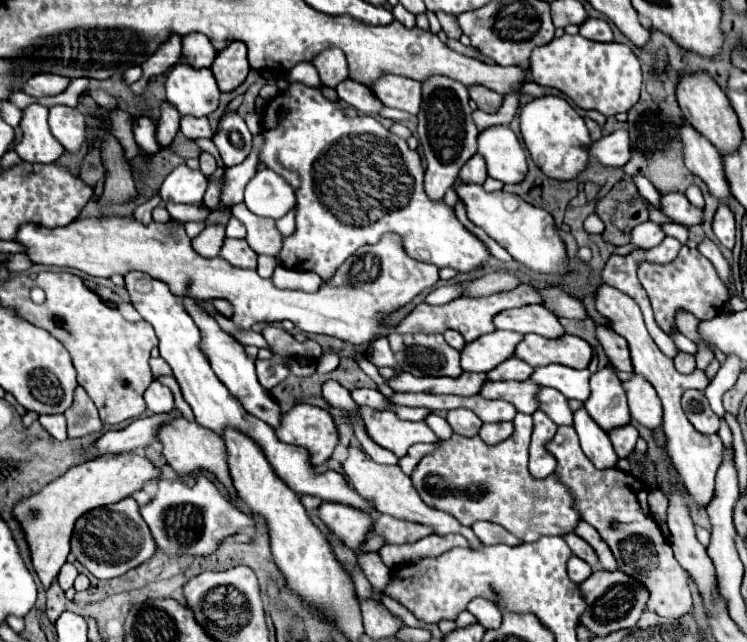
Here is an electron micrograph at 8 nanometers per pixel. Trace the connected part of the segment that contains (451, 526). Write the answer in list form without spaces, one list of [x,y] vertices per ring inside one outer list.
[[[348,448],[348,458],[342,462],[342,468],[344,468],[344,474],[348,478],[348,482],[354,486],[354,490],[366,498],[368,502],[372,502],[372,506],[380,512],[380,514],[390,514],[394,518],[402,518],[402,520],[410,520],[410,522],[420,522],[424,526],[430,526],[434,528],[436,534],[462,534],[472,548],[478,548],[482,546],[476,538],[476,534],[472,532],[472,528],[466,528],[462,526],[454,516],[442,512],[442,510],[436,510],[436,508],[430,508],[422,502],[422,498],[418,496],[418,492],[414,490],[412,486],[412,480],[400,470],[400,466],[382,466],[382,464],[376,464],[370,456],[366,456],[360,448]]]

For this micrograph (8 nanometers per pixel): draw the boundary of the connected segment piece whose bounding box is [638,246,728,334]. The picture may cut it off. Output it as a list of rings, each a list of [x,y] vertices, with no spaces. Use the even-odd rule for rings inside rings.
[[[682,246],[682,250],[678,252],[678,258],[674,258],[674,262],[670,262],[668,266],[642,262],[642,266],[638,266],[638,280],[644,286],[650,302],[652,302],[656,324],[666,334],[672,334],[676,330],[676,312],[678,310],[686,310],[686,312],[694,314],[698,320],[710,320],[716,314],[720,314],[720,310],[728,298],[726,286],[720,282],[710,260],[704,258],[698,250],[690,250],[688,246]]]

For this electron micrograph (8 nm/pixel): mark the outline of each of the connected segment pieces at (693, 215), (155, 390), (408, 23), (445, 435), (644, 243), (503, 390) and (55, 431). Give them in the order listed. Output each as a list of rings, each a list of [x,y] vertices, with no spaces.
[[[680,192],[662,196],[662,212],[670,216],[674,222],[684,224],[684,226],[694,226],[702,222],[702,208],[692,206],[688,198]]]
[[[152,382],[144,394],[144,400],[146,400],[146,406],[150,412],[154,414],[166,414],[170,410],[174,410],[174,398],[172,398],[172,392],[170,388],[162,386],[160,382]]]
[[[396,4],[394,8],[392,8],[392,14],[394,14],[394,18],[400,22],[400,24],[404,24],[406,28],[414,28],[416,26],[416,22],[414,22],[414,14],[410,14],[406,8],[402,8],[402,4]]]
[[[430,414],[430,416],[426,418],[426,424],[434,430],[434,434],[436,434],[440,440],[448,440],[448,438],[452,436],[452,428],[450,428],[450,424],[448,424],[444,418],[436,416],[436,414]]]
[[[650,220],[632,230],[632,244],[640,246],[640,248],[646,248],[646,250],[658,246],[664,238],[666,238],[666,234],[664,234],[662,226],[658,226]]]
[[[526,380],[526,382],[488,382],[482,388],[482,396],[490,400],[506,400],[516,406],[522,414],[534,414],[538,410],[538,390],[542,386]]]
[[[54,414],[54,416],[40,416],[38,418],[40,424],[44,426],[44,430],[48,434],[52,434],[52,438],[56,440],[64,440],[66,438],[66,418],[62,414]]]

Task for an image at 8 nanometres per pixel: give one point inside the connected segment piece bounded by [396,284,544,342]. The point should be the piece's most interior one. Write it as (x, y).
(472, 317)

